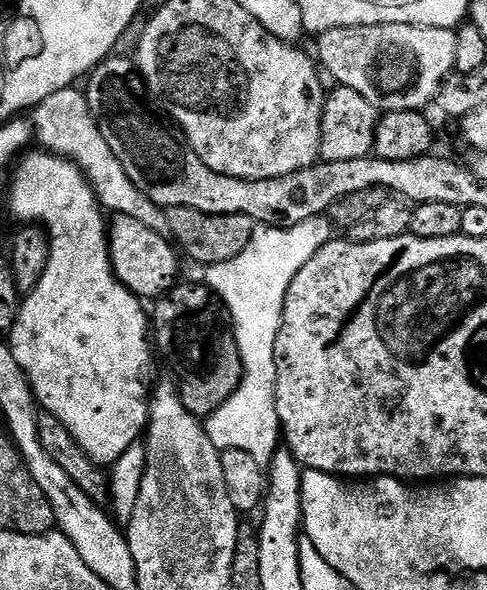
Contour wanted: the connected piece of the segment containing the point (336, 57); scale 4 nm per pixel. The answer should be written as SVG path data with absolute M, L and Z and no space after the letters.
M414 24L334 28L319 35L318 62L332 73L333 83L354 88L378 111L423 111L424 105L435 99L445 78L453 73L456 33L456 30Z

